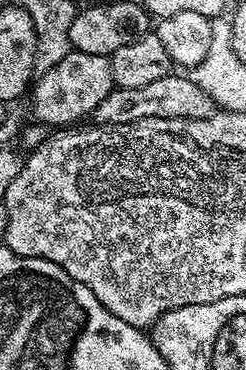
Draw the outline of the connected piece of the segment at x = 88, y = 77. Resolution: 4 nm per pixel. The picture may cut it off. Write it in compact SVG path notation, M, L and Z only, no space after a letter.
M78 51L68 52L66 58L62 58L57 66L41 73L33 83L30 97L34 106L35 121L50 128L62 128L79 123L80 118L89 117L108 94L115 88L113 82L113 70L110 69L110 58L102 55L82 54Z

